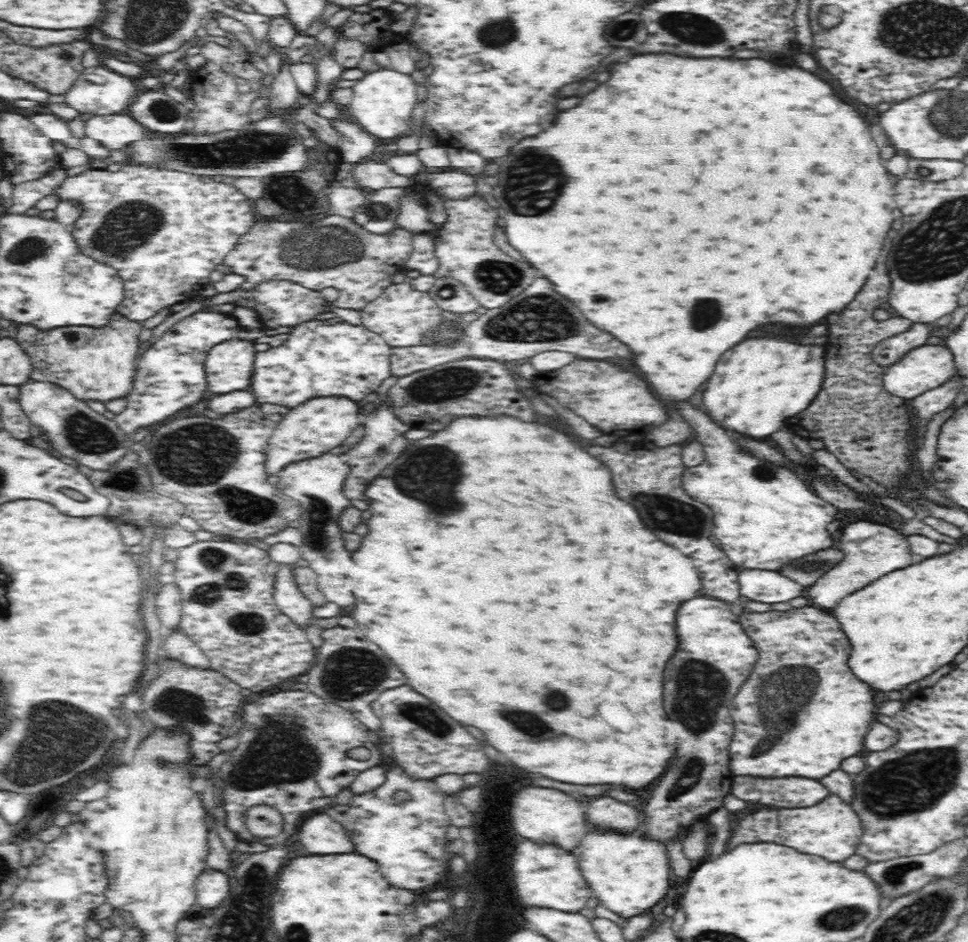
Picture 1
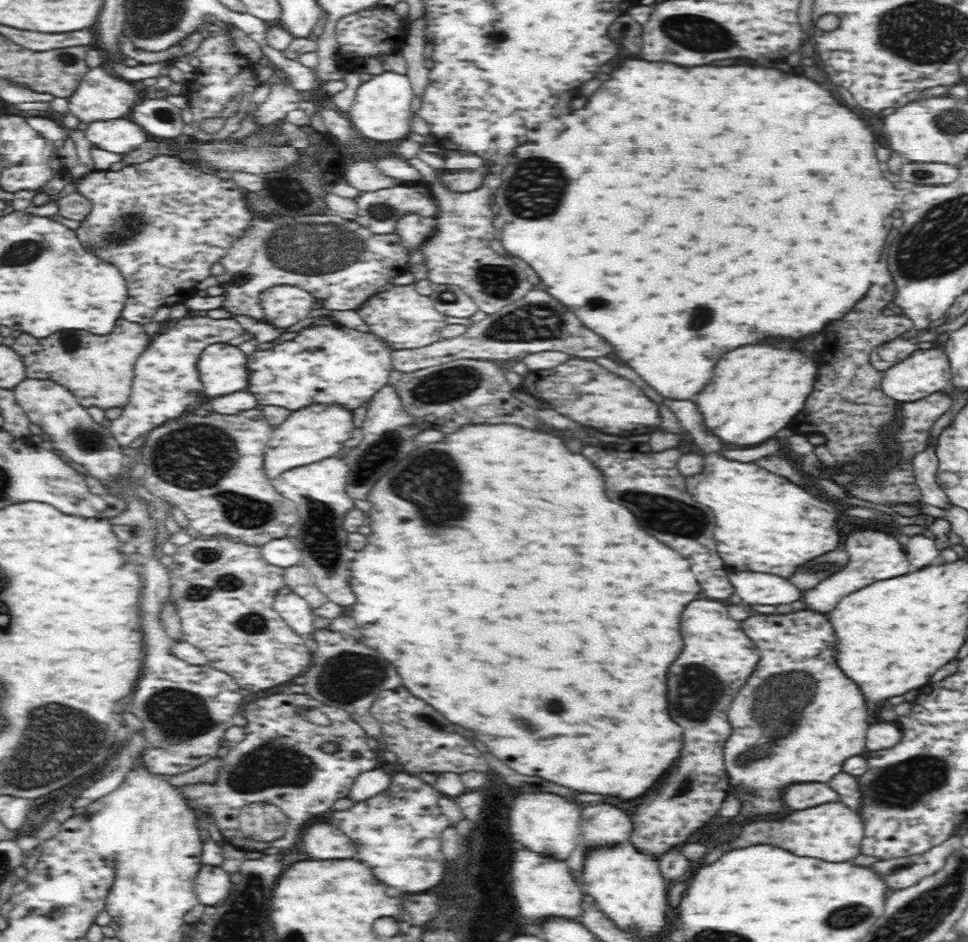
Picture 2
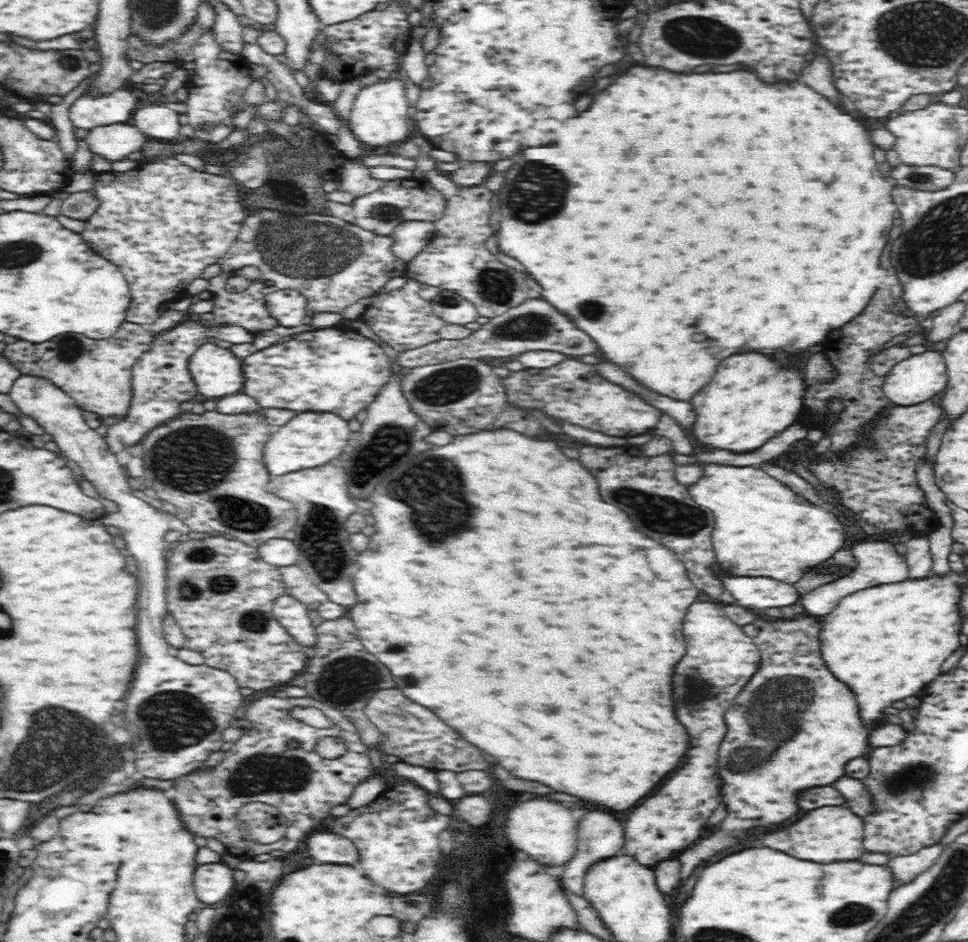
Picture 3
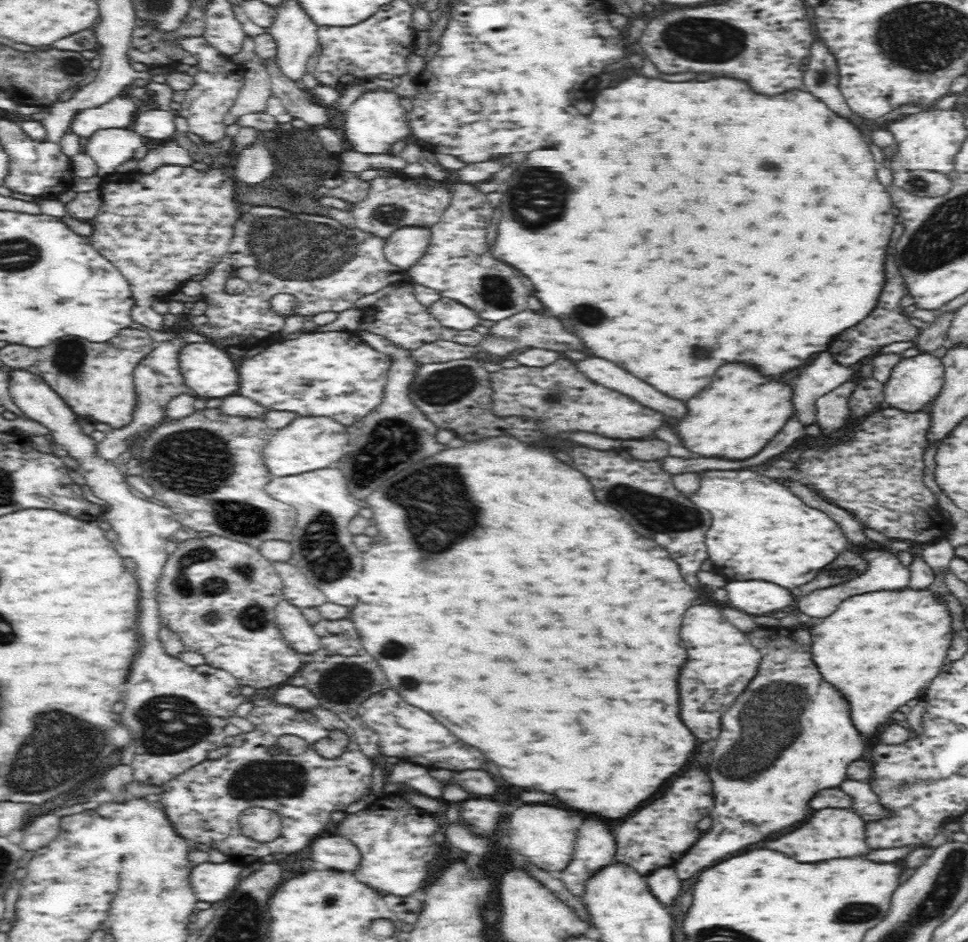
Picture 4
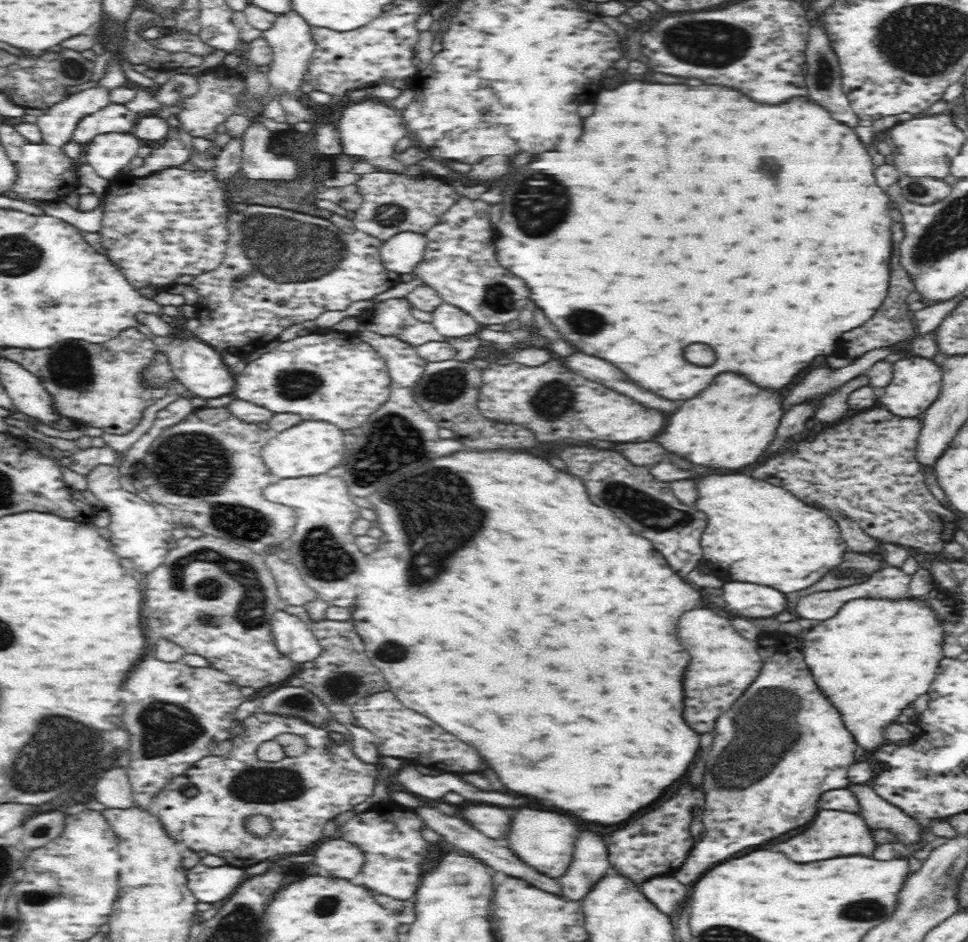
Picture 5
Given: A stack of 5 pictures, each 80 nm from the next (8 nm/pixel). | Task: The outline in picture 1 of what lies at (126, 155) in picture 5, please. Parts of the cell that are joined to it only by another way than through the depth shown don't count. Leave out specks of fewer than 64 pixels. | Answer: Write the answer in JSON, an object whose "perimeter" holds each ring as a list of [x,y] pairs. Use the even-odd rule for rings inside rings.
{"perimeter":[[[94,114],[85,120],[85,135],[97,140],[104,148],[122,150],[148,133],[145,126],[129,114]]]}

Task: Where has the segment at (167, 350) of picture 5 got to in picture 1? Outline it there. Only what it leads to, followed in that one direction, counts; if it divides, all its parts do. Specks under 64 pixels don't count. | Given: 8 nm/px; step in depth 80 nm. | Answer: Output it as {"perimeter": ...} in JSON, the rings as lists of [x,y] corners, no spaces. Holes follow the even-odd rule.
{"perimeter":[[[235,335],[230,340],[223,340],[213,346],[205,358],[208,390],[214,394],[246,390],[250,386],[252,362],[258,352],[256,344],[255,340]]]}

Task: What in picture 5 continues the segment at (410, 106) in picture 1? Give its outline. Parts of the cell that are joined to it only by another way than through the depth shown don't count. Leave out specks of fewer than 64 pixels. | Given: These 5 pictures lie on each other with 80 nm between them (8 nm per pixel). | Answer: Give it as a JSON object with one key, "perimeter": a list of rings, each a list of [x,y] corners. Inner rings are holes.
{"perimeter":[[[364,98],[358,104],[348,106],[338,122],[338,136],[341,140],[343,153],[358,161],[366,161],[378,168],[390,168],[394,172],[400,172],[403,166],[398,166],[394,160],[396,152],[394,146],[400,138],[407,136],[407,129],[402,111],[393,107],[391,103],[384,102],[379,98]]]}

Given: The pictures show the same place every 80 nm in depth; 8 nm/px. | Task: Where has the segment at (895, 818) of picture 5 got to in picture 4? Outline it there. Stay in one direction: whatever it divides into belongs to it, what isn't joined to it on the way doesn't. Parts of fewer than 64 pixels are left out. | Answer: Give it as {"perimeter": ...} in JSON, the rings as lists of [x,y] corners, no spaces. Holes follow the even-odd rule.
{"perimeter":[[[848,780],[848,782],[844,782],[844,786],[840,786],[840,790],[852,796],[854,812],[860,814],[866,822],[868,820],[874,822],[874,820],[880,820],[880,818],[888,816],[886,808],[882,803],[878,802],[878,796],[872,792],[872,788],[868,784]]]}

